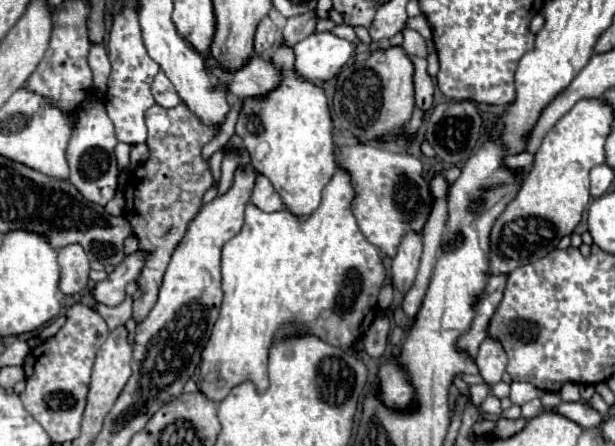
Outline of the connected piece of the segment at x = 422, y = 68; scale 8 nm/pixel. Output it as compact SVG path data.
M410 56L414 62L414 88L416 88L416 106L422 110L430 110L432 108L432 100L434 100L434 80L428 74L428 62L426 58L416 58Z

